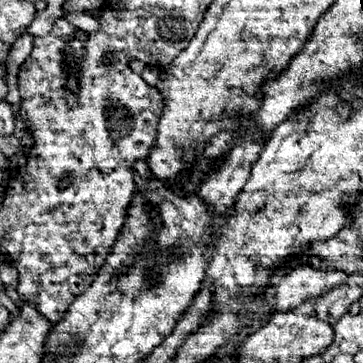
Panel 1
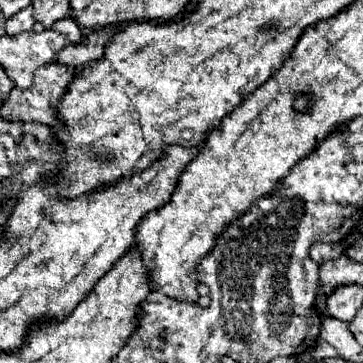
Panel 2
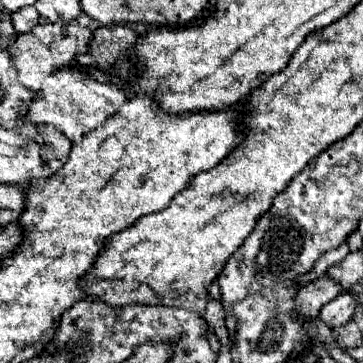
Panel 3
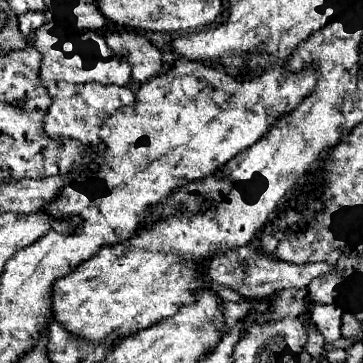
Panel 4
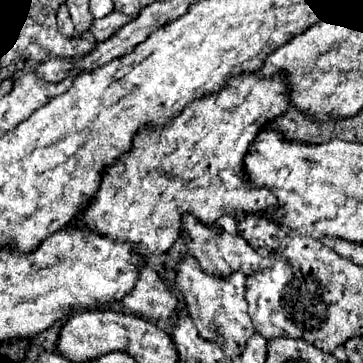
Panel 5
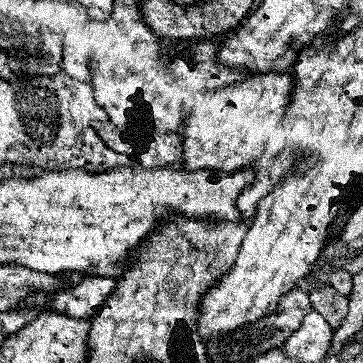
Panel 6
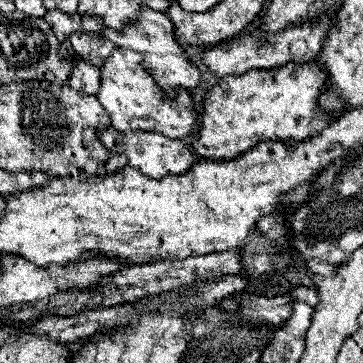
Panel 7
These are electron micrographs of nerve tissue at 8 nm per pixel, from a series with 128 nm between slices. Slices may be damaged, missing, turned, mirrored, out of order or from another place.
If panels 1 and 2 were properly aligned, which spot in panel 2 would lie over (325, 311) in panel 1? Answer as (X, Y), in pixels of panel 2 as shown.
(65, 27)

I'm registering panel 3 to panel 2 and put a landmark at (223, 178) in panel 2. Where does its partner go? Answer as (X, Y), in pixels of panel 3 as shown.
(223, 178)

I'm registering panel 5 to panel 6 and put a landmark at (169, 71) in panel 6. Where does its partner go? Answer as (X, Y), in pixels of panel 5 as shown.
(152, 289)

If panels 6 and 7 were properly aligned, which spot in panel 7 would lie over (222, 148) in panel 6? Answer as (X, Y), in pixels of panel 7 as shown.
(217, 146)

